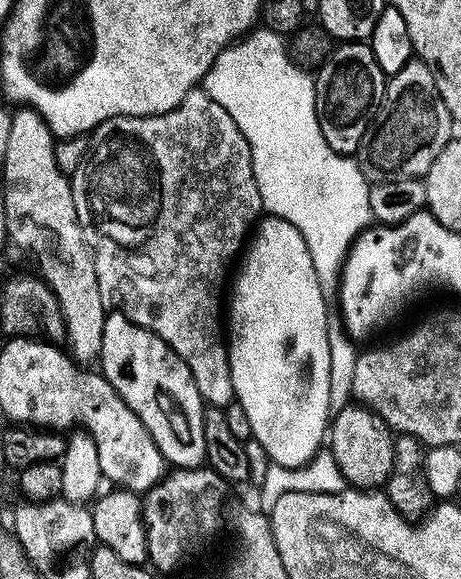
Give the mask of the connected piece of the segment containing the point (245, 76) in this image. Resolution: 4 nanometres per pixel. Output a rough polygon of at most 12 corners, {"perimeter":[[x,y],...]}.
{"perimeter":[[286,37],[228,44],[203,90],[247,146],[262,209],[307,242],[326,298],[371,184],[319,130]]}

